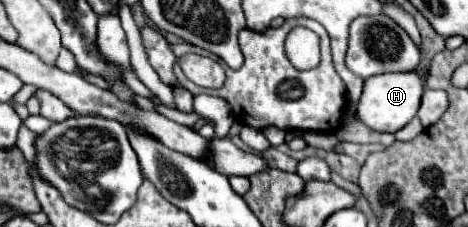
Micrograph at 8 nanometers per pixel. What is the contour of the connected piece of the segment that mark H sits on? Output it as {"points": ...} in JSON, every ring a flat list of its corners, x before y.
{"points":[[400,72,400,74,378,74,372,76,364,82,362,88,362,96,358,100,358,108,356,108,356,118,366,124,372,130,378,132,396,132,400,128,404,128,418,112,420,106,420,96,422,96,424,84,422,80,416,76,416,72]]}

